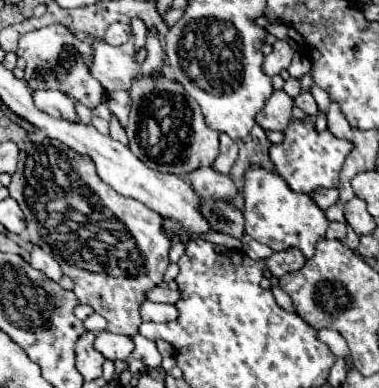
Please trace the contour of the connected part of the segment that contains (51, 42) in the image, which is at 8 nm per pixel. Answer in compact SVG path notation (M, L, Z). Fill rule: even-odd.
M48 25L26 33L18 43L16 55L26 59L24 79L32 89L60 89L90 109L104 99L104 87L88 73L88 65L92 65L92 47L78 41L64 25ZM70 51L74 51L74 55L70 55Z

